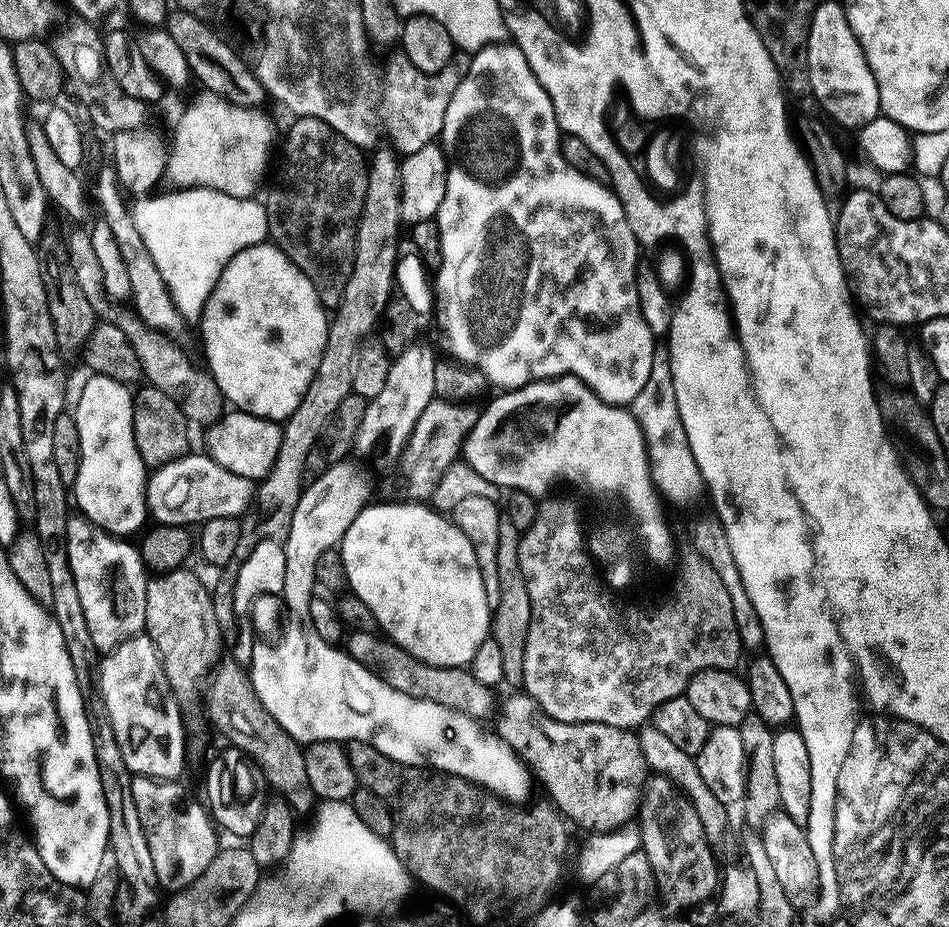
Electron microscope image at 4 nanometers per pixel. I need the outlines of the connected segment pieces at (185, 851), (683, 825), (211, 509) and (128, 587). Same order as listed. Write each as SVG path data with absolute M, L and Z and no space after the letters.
M133 775L131 792L134 794L134 806L138 806L138 822L142 822L146 846L150 846L156 883L169 893L182 891L187 884L194 882L194 878L198 878L198 874L202 874L202 870L206 870L206 866L210 866L210 862L214 862L218 851L217 825L206 811L205 805L201 801L200 805L198 801L191 800L187 790L176 780L154 780L150 776Z
M661 774L643 781L638 805L640 820L639 847L650 858L659 895L665 905L691 910L704 900L713 899L718 888L718 860L708 845L702 822L695 806L674 783L671 776Z
M190 452L155 469L147 477L145 496L147 511L157 523L194 526L210 518L243 515L253 499L254 484L251 479L226 470L210 455Z
M80 514L69 515L67 517L68 525L64 530L64 541L62 547L68 554L68 569L72 572L74 586L78 590L78 602L82 604L82 614L86 616L86 627L90 629L90 638L94 638L94 646L97 650L111 650L124 639L144 632L144 623L146 622L146 586L150 579L149 573L144 567L144 559L140 556L139 547L135 543L119 536L108 535L103 529L96 527L91 521L85 519Z

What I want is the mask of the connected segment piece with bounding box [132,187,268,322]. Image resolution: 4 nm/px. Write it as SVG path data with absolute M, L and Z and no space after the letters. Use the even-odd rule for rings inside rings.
M181 187L172 191L174 192L164 192L161 196L149 194L137 199L132 208L132 217L134 226L138 226L138 234L142 234L146 242L146 250L150 250L150 258L154 258L154 266L158 266L166 282L176 309L185 321L196 322L204 313L204 307L230 258L234 258L234 254L238 254L242 249L261 243L265 239L268 231L268 215L263 203L255 204L255 199L231 197L230 194L217 192L213 188ZM248 224L253 224L256 228L248 229Z

